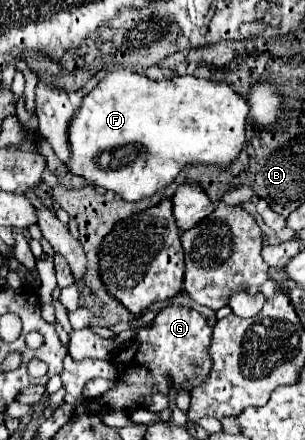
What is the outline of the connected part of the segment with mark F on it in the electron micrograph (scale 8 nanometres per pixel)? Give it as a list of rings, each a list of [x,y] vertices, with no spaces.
[[[115,70],[85,96],[83,106],[71,120],[69,144],[73,158],[67,162],[67,168],[87,182],[123,196],[127,202],[151,198],[169,186],[187,164],[211,164],[219,170],[231,166],[245,146],[247,114],[247,102],[223,80],[213,82],[195,76],[175,76],[155,82],[145,74]]]

